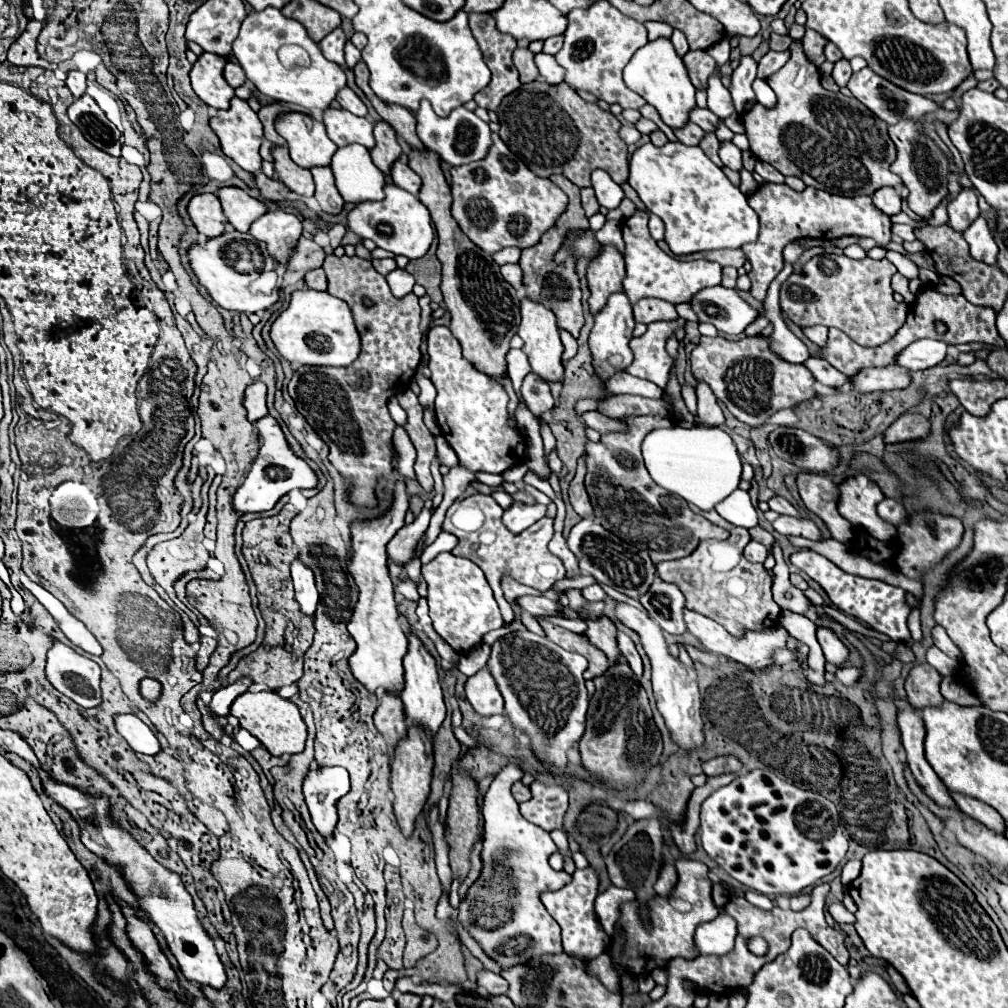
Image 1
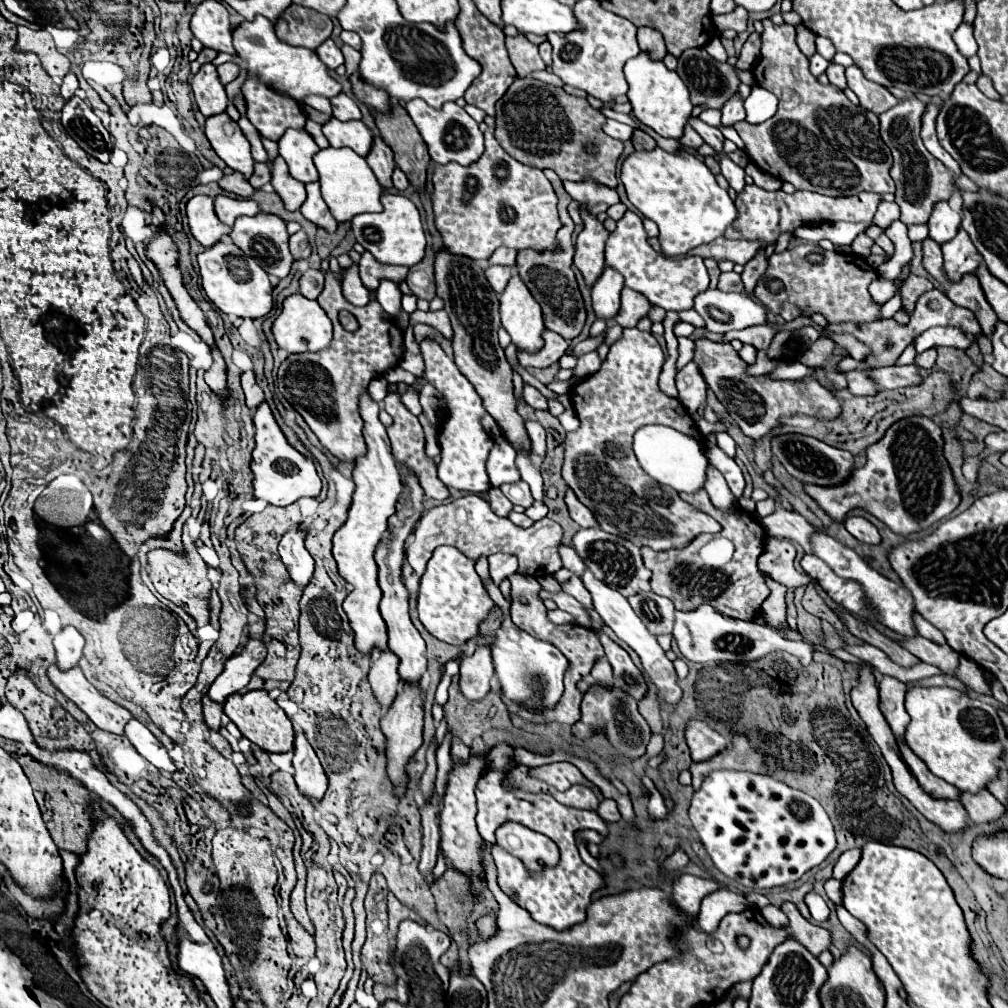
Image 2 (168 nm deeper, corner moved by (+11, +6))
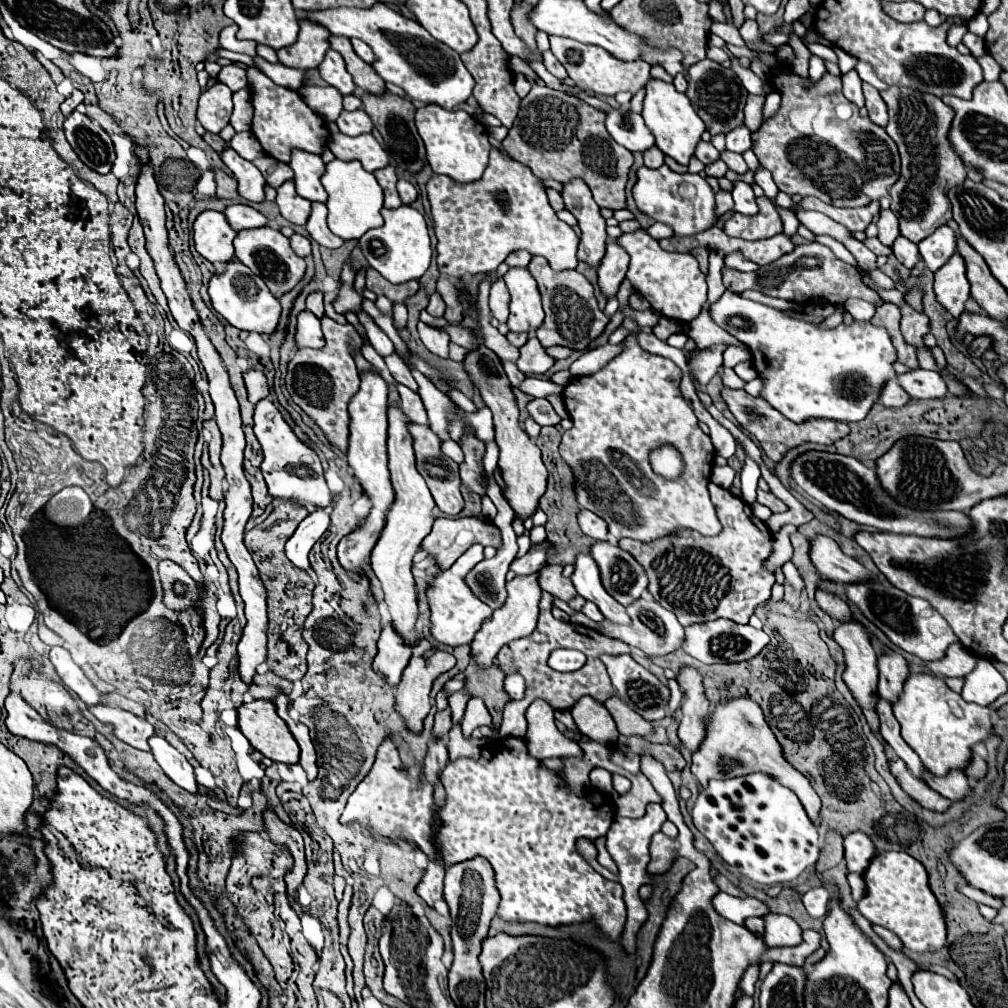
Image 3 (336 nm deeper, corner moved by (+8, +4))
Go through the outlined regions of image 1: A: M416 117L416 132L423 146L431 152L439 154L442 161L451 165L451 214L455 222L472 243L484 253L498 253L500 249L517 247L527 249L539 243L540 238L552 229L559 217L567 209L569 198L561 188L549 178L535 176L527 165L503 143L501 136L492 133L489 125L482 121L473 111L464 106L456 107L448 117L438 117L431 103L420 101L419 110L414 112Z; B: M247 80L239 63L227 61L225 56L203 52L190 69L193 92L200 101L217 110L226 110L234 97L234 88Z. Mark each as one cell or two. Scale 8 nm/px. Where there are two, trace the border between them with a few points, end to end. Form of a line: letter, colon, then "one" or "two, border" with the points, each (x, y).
A: two, border (492, 133), (491, 145), (482, 158), (465, 164), (451, 166)
B: two, border (227, 61), (223, 68), (224, 79), (234, 87)

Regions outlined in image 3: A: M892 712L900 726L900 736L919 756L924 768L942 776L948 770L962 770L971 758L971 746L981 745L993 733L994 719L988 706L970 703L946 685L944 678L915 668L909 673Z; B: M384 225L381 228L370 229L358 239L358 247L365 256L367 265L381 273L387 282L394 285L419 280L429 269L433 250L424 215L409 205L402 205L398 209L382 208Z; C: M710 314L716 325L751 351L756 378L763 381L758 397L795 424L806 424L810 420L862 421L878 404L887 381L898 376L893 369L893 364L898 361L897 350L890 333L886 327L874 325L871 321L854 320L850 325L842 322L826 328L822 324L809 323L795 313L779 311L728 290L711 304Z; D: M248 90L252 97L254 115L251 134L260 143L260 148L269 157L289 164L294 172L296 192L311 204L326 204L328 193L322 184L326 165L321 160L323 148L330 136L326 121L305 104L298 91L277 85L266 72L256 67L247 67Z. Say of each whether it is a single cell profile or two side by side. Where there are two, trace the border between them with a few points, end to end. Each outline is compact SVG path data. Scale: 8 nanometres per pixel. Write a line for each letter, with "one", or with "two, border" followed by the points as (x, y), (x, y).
A: one
B: one
C: one
D: two, border (320, 155), (296, 149), (290, 155), (289, 163)

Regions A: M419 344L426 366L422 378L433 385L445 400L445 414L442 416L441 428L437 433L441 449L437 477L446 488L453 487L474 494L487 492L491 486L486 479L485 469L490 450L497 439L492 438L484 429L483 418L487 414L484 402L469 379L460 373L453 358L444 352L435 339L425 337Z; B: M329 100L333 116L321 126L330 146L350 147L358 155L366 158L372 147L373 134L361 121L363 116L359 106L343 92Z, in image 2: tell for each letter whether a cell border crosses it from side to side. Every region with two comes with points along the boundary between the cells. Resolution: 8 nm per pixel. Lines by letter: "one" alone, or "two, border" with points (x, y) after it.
A: one
B: two, border (332, 116), (343, 120), (360, 120)

